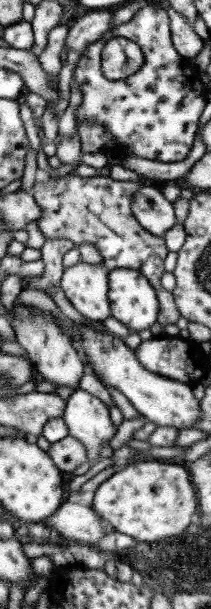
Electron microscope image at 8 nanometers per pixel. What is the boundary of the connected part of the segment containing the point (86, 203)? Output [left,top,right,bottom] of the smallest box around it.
[32,174,179,327]

